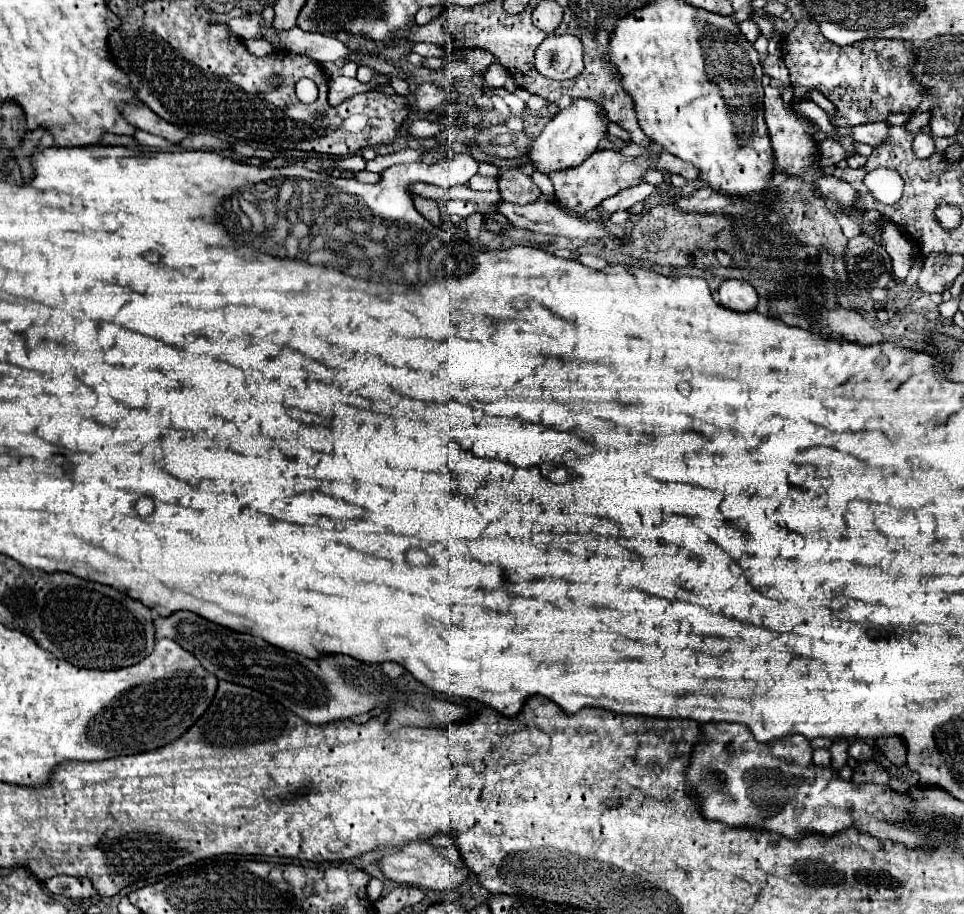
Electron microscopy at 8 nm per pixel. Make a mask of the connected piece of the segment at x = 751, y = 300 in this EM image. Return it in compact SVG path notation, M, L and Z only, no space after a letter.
M744 280L722 282L718 296L720 296L722 306L736 310L736 312L752 312L752 310L756 310L756 304L758 304L756 290Z

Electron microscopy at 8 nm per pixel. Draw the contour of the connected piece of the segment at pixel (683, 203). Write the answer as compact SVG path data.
M694 190L690 196L674 200L674 206L682 212L722 212L728 204L736 202L734 198L722 198L722 194L714 194L714 190Z

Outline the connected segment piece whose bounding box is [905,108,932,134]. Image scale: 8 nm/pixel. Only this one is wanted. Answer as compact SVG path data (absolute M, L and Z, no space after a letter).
M932 108L926 109L927 111L918 113L918 115L913 115L910 121L905 125L906 129L915 134L920 132L919 130L924 126L929 124L930 121L930 114L932 112Z

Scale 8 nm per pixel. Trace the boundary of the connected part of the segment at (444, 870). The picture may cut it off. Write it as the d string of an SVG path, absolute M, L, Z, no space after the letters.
M408 842L406 846L394 848L392 852L380 856L376 864L386 880L406 884L406 886L416 886L416 888L452 890L452 888L458 888L458 884L462 884L468 878L468 870L464 868L464 862L454 844L448 848L436 850L428 842Z

